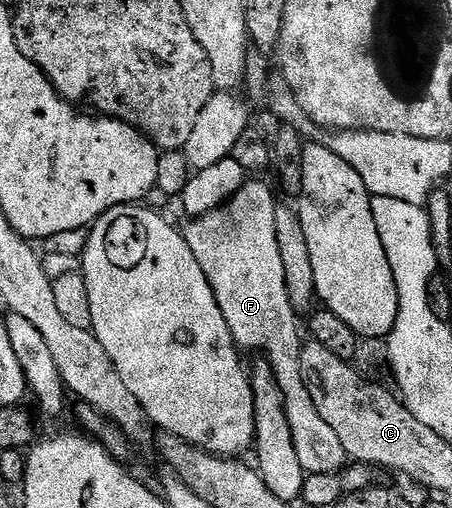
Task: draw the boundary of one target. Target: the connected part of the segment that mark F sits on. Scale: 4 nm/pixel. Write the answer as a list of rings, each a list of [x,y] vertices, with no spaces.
[[[246,180],[245,186],[227,205],[220,205],[202,217],[192,218],[188,222],[189,226],[184,226],[183,236],[187,247],[191,247],[191,255],[195,255],[199,267],[203,267],[207,283],[211,283],[215,303],[219,303],[219,311],[223,311],[223,319],[227,319],[227,327],[238,350],[254,349],[254,354],[264,355],[271,363],[275,379],[283,391],[287,419],[291,423],[291,436],[295,439],[295,455],[299,455],[299,463],[306,474],[340,474],[346,468],[347,456],[330,424],[315,409],[300,367],[303,338],[297,330],[299,313],[291,307],[291,299],[287,299],[283,259],[279,255],[279,243],[275,240],[275,211],[278,204],[278,198],[273,198],[272,191],[263,182]]]

